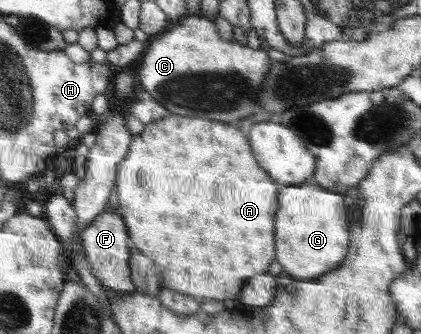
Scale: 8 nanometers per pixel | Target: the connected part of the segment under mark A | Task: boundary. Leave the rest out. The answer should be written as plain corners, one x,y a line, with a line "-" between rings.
171,114
147,123
139,135
131,141
127,156
117,169
119,213
124,220
132,247
139,249
161,268
161,278
167,278
167,288
195,297
197,301
238,299
247,280
258,274
267,273
269,264
276,259
275,221
278,209
277,196
281,186
257,164
243,132
223,122
209,122
203,118

